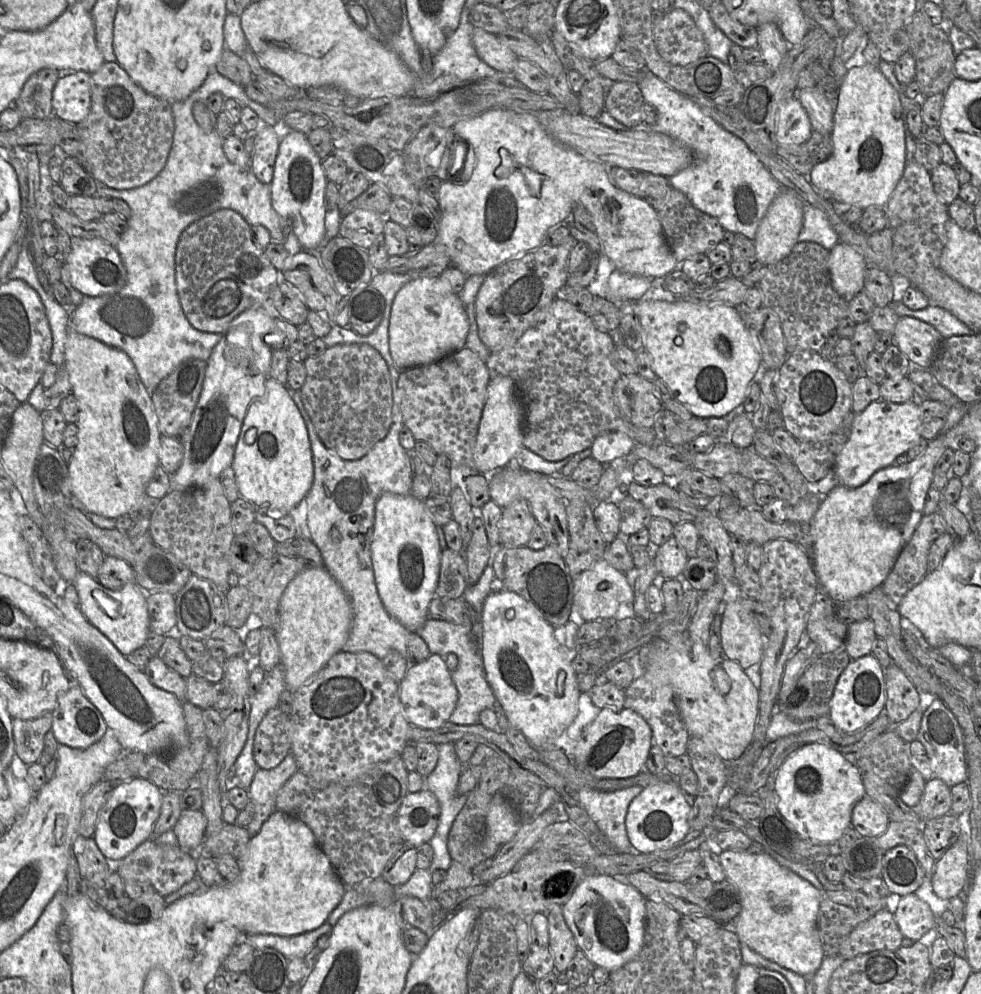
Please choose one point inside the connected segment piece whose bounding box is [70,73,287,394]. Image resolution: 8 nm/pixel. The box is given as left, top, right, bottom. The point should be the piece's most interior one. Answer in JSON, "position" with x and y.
{"position":[144,319]}

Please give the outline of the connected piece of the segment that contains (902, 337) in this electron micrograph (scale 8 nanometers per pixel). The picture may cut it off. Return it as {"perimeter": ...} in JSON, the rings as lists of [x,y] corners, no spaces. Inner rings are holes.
{"perimeter":[[[900,317],[892,336],[909,361],[923,369],[931,367],[944,341],[932,325],[912,317]]]}

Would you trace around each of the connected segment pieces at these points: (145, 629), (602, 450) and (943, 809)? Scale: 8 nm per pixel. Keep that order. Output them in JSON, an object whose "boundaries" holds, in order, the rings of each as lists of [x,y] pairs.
{"boundaries":[[[[79,571],[72,583],[77,590],[79,608],[83,615],[114,644],[120,653],[127,656],[143,647],[150,632],[147,593],[135,581],[120,589],[110,590],[103,587],[96,578]]],[[[623,432],[603,433],[594,438],[591,449],[591,457],[607,467],[615,458],[626,456],[636,442]]],[[[935,778],[926,782],[924,793],[913,810],[923,821],[930,821],[950,814],[951,805],[951,788]]]]}

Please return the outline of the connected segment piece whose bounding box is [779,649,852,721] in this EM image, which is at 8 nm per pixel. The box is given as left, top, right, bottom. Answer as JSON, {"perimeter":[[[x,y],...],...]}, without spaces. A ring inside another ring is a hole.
{"perimeter":[[[844,649],[822,655],[801,675],[786,700],[780,703],[779,710],[798,721],[827,716],[831,708],[831,700],[838,678],[851,661]]]}

